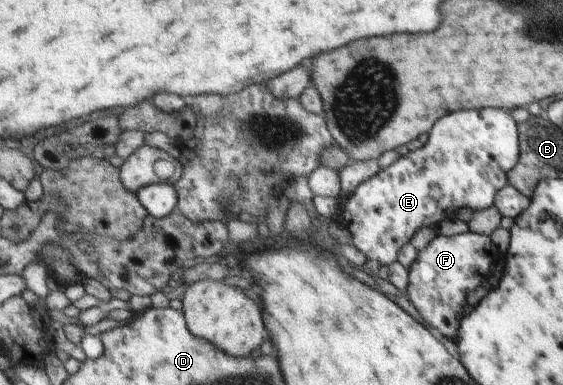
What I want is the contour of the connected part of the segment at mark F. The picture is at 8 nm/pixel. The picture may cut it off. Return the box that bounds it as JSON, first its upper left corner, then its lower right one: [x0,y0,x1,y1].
[407,231,499,341]

